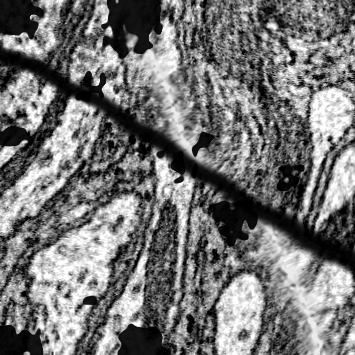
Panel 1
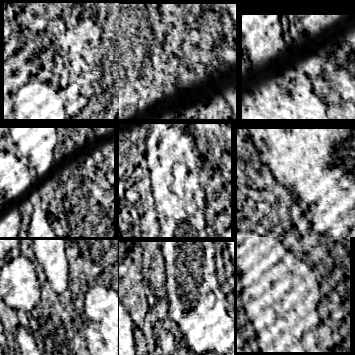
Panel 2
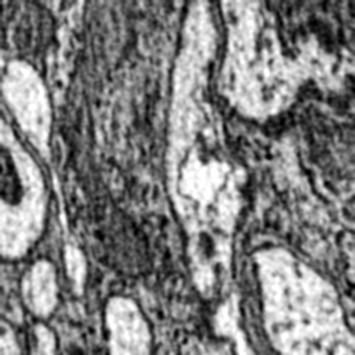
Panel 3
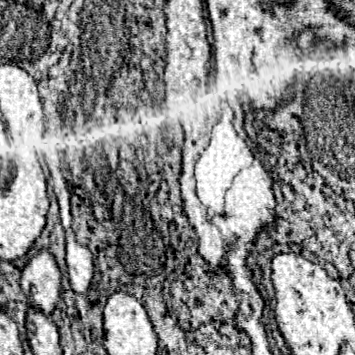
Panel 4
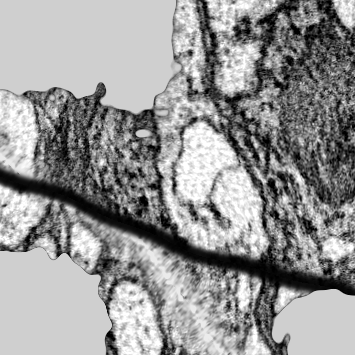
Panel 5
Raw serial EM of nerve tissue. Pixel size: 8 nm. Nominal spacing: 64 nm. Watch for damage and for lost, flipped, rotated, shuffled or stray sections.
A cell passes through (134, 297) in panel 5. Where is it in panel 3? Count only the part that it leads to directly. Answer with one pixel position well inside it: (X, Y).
(130, 341)

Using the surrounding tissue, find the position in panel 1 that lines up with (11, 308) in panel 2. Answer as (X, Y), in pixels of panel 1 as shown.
(338, 306)

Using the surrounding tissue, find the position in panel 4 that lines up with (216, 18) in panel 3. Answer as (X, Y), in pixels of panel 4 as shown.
(206, 13)

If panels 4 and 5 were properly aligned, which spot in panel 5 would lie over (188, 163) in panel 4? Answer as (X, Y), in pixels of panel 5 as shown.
(159, 166)

